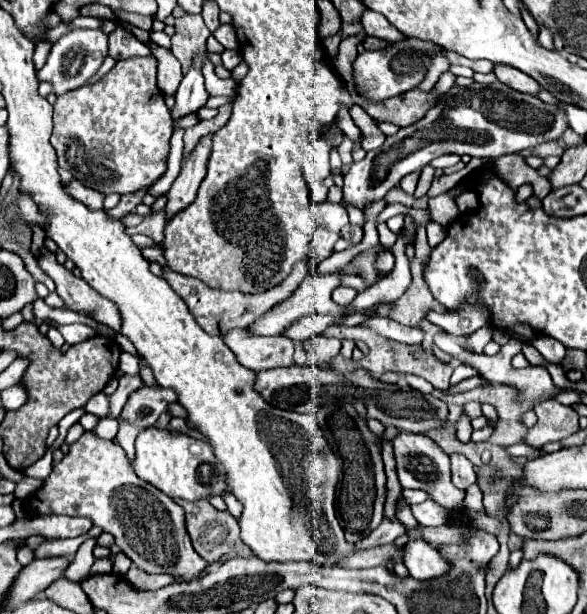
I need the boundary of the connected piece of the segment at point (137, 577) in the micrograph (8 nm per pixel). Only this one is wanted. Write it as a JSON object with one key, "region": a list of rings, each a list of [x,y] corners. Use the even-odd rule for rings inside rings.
{"region":[[[132,566],[128,570],[126,578],[138,590],[158,590],[158,588],[164,588],[164,586],[168,586],[168,584],[174,582],[174,578],[170,578],[166,574],[146,574],[146,572],[138,570],[136,566]]]}

